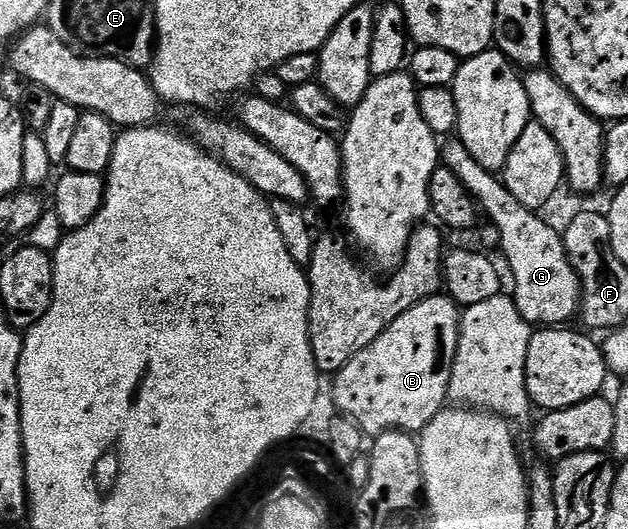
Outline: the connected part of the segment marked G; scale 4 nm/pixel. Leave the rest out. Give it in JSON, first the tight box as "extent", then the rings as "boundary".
{"extent":[442,140,580,328],"boundary":[[[459,140],[448,141],[445,141],[442,146],[442,164],[450,172],[454,172],[454,176],[458,176],[464,189],[478,203],[479,209],[483,213],[484,210],[488,213],[487,221],[498,228],[500,250],[505,260],[508,261],[509,272],[512,273],[510,294],[520,315],[530,324],[535,324],[540,328],[560,328],[571,323],[568,321],[577,317],[580,308],[580,281],[568,259],[561,231],[555,230],[546,219],[540,218],[544,216],[537,211],[527,210],[522,204],[518,204],[518,200],[514,200],[514,196],[510,196],[510,192],[504,187],[503,181],[493,171],[482,168],[482,164],[478,164],[478,160],[470,156],[470,152]]]}

